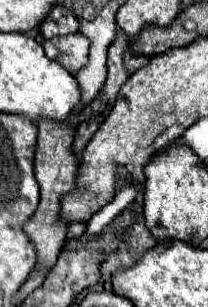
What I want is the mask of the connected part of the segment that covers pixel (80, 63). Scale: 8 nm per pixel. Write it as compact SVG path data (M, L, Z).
M72 33L72 35L48 39L48 41L42 43L42 47L44 47L44 53L52 61L58 61L72 75L76 75L86 65L86 61L88 61L90 41L86 41L86 39L88 37L84 37L80 33Z

